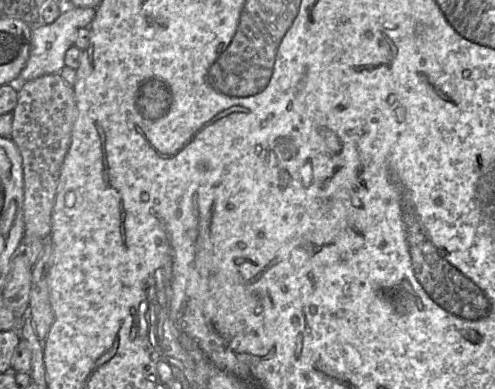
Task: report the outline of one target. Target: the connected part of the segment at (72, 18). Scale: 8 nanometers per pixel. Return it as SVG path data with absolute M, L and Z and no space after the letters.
M65 5L59 17L50 24L31 25L31 44L29 58L17 78L18 83L24 83L47 74L59 73L65 66L64 58L66 51L74 45L78 31L81 28L89 27L94 16L96 8L76 7L74 5Z

